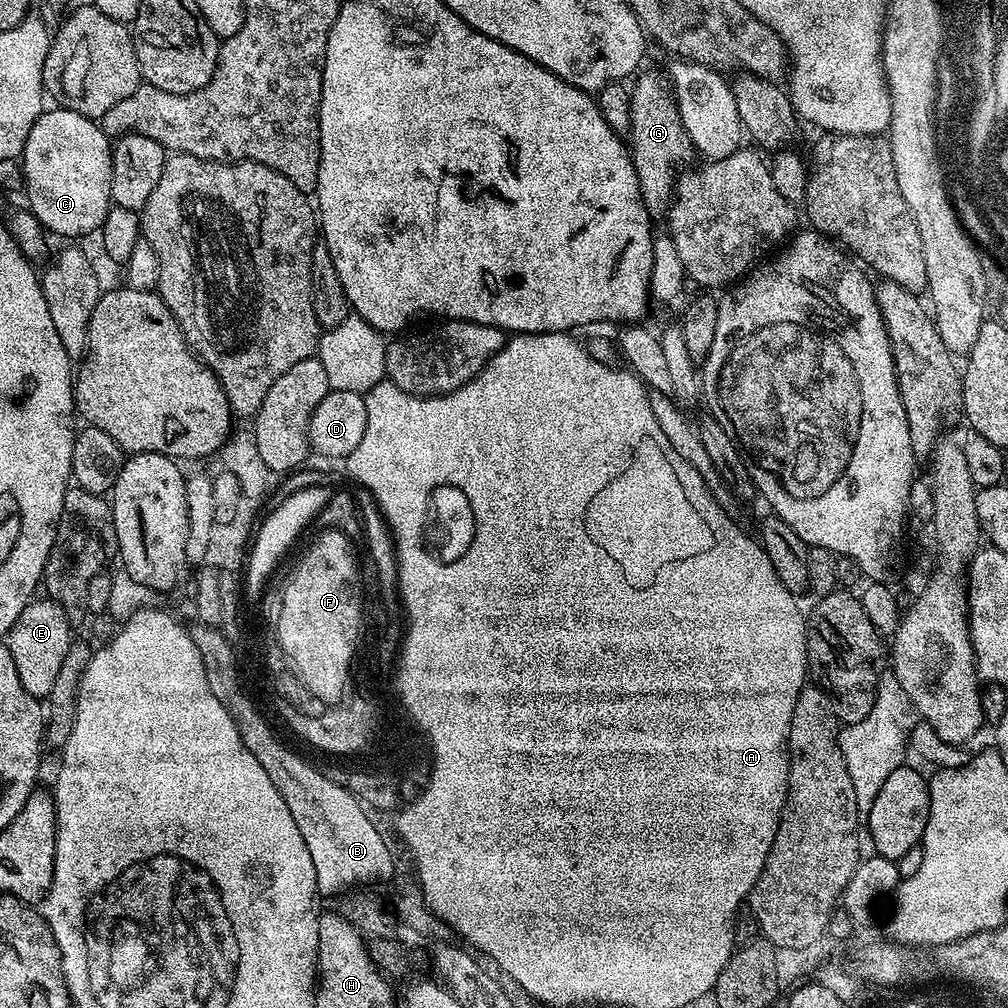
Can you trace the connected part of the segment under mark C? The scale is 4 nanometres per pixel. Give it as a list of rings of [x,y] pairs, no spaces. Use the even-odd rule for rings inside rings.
[[[49,107],[40,113],[26,138],[22,153],[23,191],[28,192],[27,207],[49,233],[56,236],[88,236],[99,233],[106,214],[113,207],[110,178],[112,177],[112,144],[97,121],[69,108]]]

